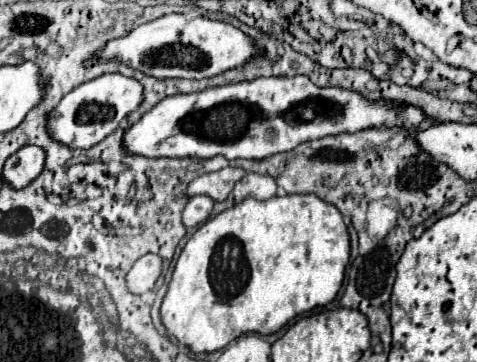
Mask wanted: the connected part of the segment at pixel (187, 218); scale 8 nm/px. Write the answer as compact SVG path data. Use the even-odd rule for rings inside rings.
M208 195L190 197L190 201L186 203L186 207L182 211L182 223L190 229L198 227L200 223L204 223L208 219L208 215L212 211L212 205L214 205L214 201Z

